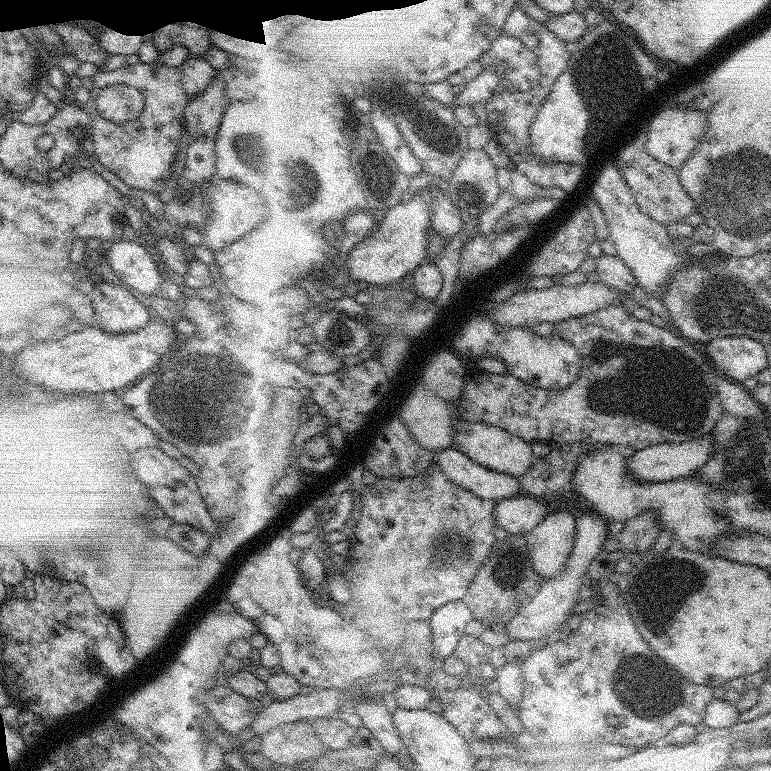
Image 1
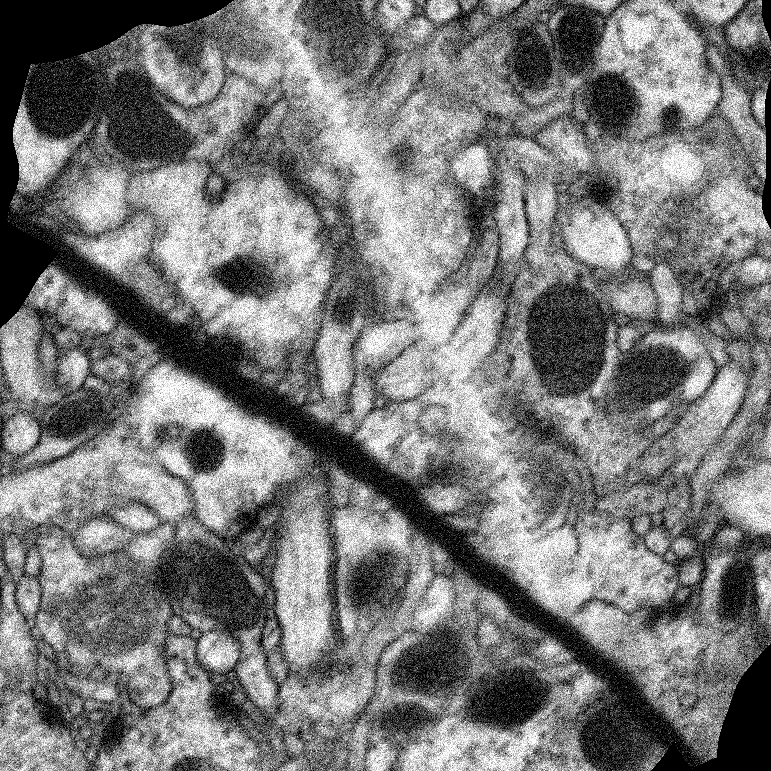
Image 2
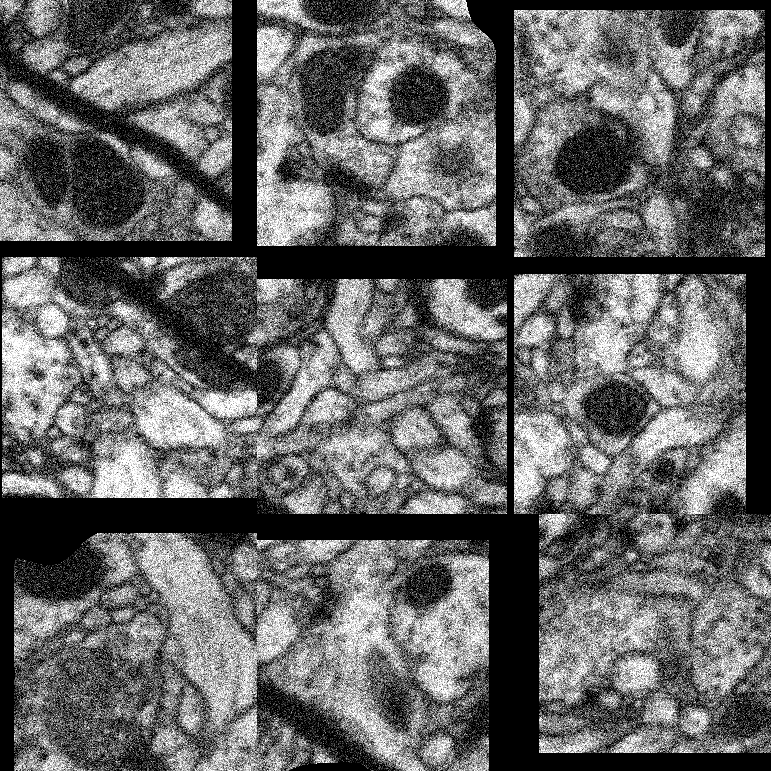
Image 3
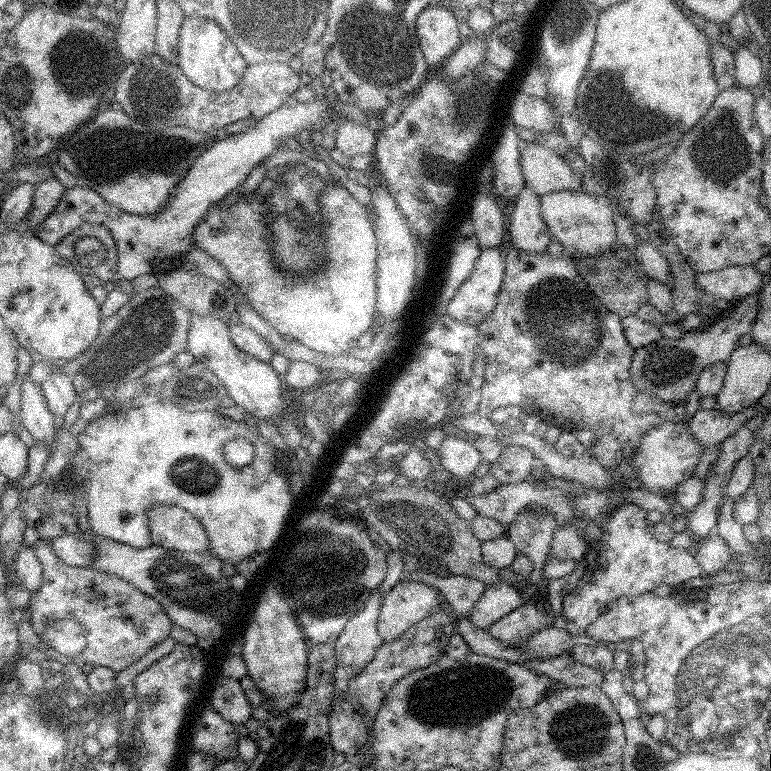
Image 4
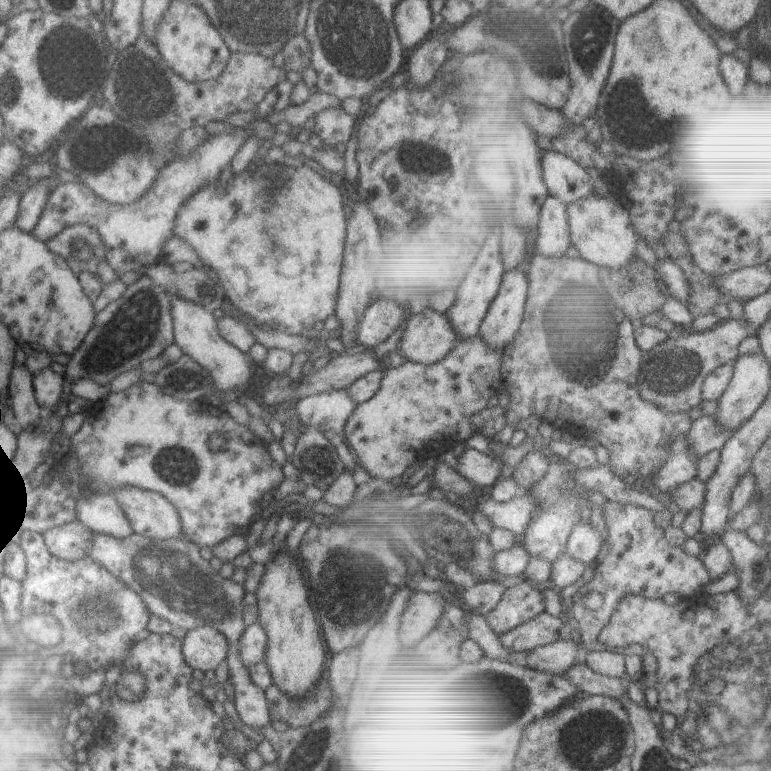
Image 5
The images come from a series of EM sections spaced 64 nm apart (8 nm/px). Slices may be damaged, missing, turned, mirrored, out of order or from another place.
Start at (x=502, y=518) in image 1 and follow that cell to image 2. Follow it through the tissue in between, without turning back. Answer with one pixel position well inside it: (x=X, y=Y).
(x=543, y=197)

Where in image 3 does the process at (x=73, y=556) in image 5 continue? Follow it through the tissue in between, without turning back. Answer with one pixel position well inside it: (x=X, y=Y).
(x=172, y=683)

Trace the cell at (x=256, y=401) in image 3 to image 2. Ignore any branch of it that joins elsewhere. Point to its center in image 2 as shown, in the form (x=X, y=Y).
(x=702, y=373)

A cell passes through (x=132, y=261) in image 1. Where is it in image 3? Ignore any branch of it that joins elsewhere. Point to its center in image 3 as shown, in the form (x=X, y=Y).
(x=40, y=15)

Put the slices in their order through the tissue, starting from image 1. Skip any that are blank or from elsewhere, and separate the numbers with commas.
1, 4, 5, 2, 3

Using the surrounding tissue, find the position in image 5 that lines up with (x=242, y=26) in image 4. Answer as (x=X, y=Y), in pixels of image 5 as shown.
(x=228, y=19)

